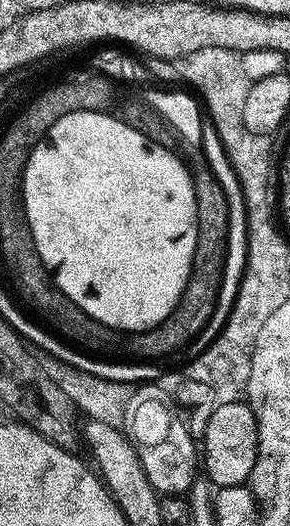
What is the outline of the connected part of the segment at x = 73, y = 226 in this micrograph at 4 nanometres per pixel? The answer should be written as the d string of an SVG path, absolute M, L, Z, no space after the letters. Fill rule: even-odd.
M81 113L81 117L63 117L56 123L48 145L41 146L38 153L31 155L29 173L21 184L25 193L29 193L29 217L33 217L33 233L37 233L37 245L41 245L41 253L45 253L45 261L57 269L57 281L73 301L81 301L93 317L101 317L101 321L109 321L109 325L125 325L128 333L143 333L153 329L163 319L171 315L171 311L181 298L181 285L185 285L185 269L189 269L189 253L194 253L193 238L193 193L189 193L189 181L185 181L185 173L181 173L181 165L169 157L169 153L161 153L157 145L150 147L141 141L133 129L125 129L125 125L117 125L117 121L109 121L109 117L93 117L93 113Z

